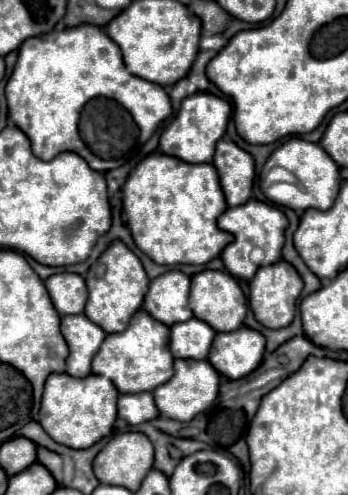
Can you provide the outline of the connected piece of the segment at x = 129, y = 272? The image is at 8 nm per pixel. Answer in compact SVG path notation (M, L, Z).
M114 240L102 252L102 256L90 266L90 270L86 274L88 302L86 302L84 314L92 322L98 322L98 326L102 326L102 330L106 330L106 334L124 330L126 322L130 320L134 310L142 308L142 298L148 290L148 284L150 284L150 280L144 272L140 258L122 240Z

